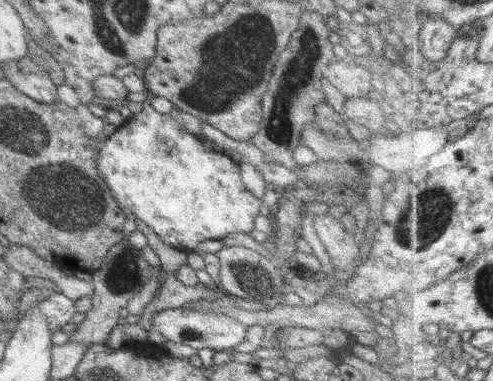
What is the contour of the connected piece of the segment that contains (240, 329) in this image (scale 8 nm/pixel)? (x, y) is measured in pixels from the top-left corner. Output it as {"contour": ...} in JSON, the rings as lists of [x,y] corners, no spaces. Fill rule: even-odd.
{"contour":[[[166,309],[157,312],[149,319],[148,329],[160,334],[166,341],[184,343],[192,349],[213,349],[213,351],[230,351],[244,340],[246,327],[228,319],[227,315],[214,312],[200,312],[198,310]]]}

